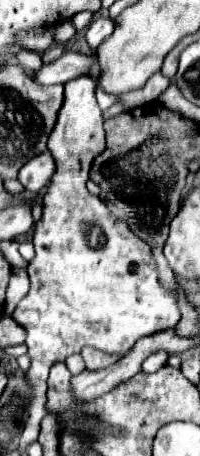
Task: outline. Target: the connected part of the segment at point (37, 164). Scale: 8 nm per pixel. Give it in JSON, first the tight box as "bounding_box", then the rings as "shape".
{"bounding_box":[19,152,55,192],"shape":[[[43,152],[41,156],[35,156],[19,170],[19,182],[29,192],[41,192],[51,180],[53,172],[55,172],[55,160],[49,152]]]}

